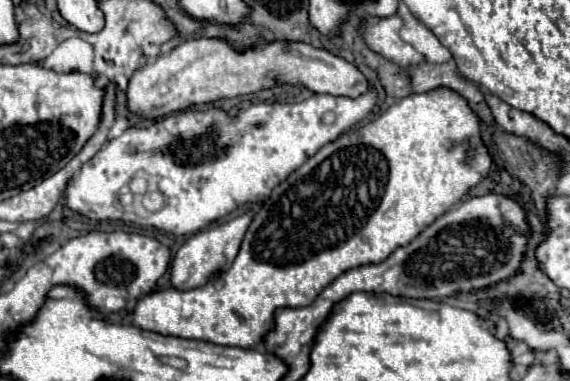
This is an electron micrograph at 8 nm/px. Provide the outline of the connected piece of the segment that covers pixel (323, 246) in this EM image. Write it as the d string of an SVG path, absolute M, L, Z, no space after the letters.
M440 87L430 93L408 95L378 119L360 129L350 129L336 141L324 145L302 167L290 173L288 179L274 187L254 215L238 257L228 271L192 291L176 291L170 287L138 299L132 315L134 325L162 335L198 339L214 345L254 347L274 327L272 317L278 307L306 307L344 271L380 263L398 247L418 237L438 215L444 215L452 205L462 201L468 189L488 175L488 169L490 155L480 141L478 117L458 93Z

